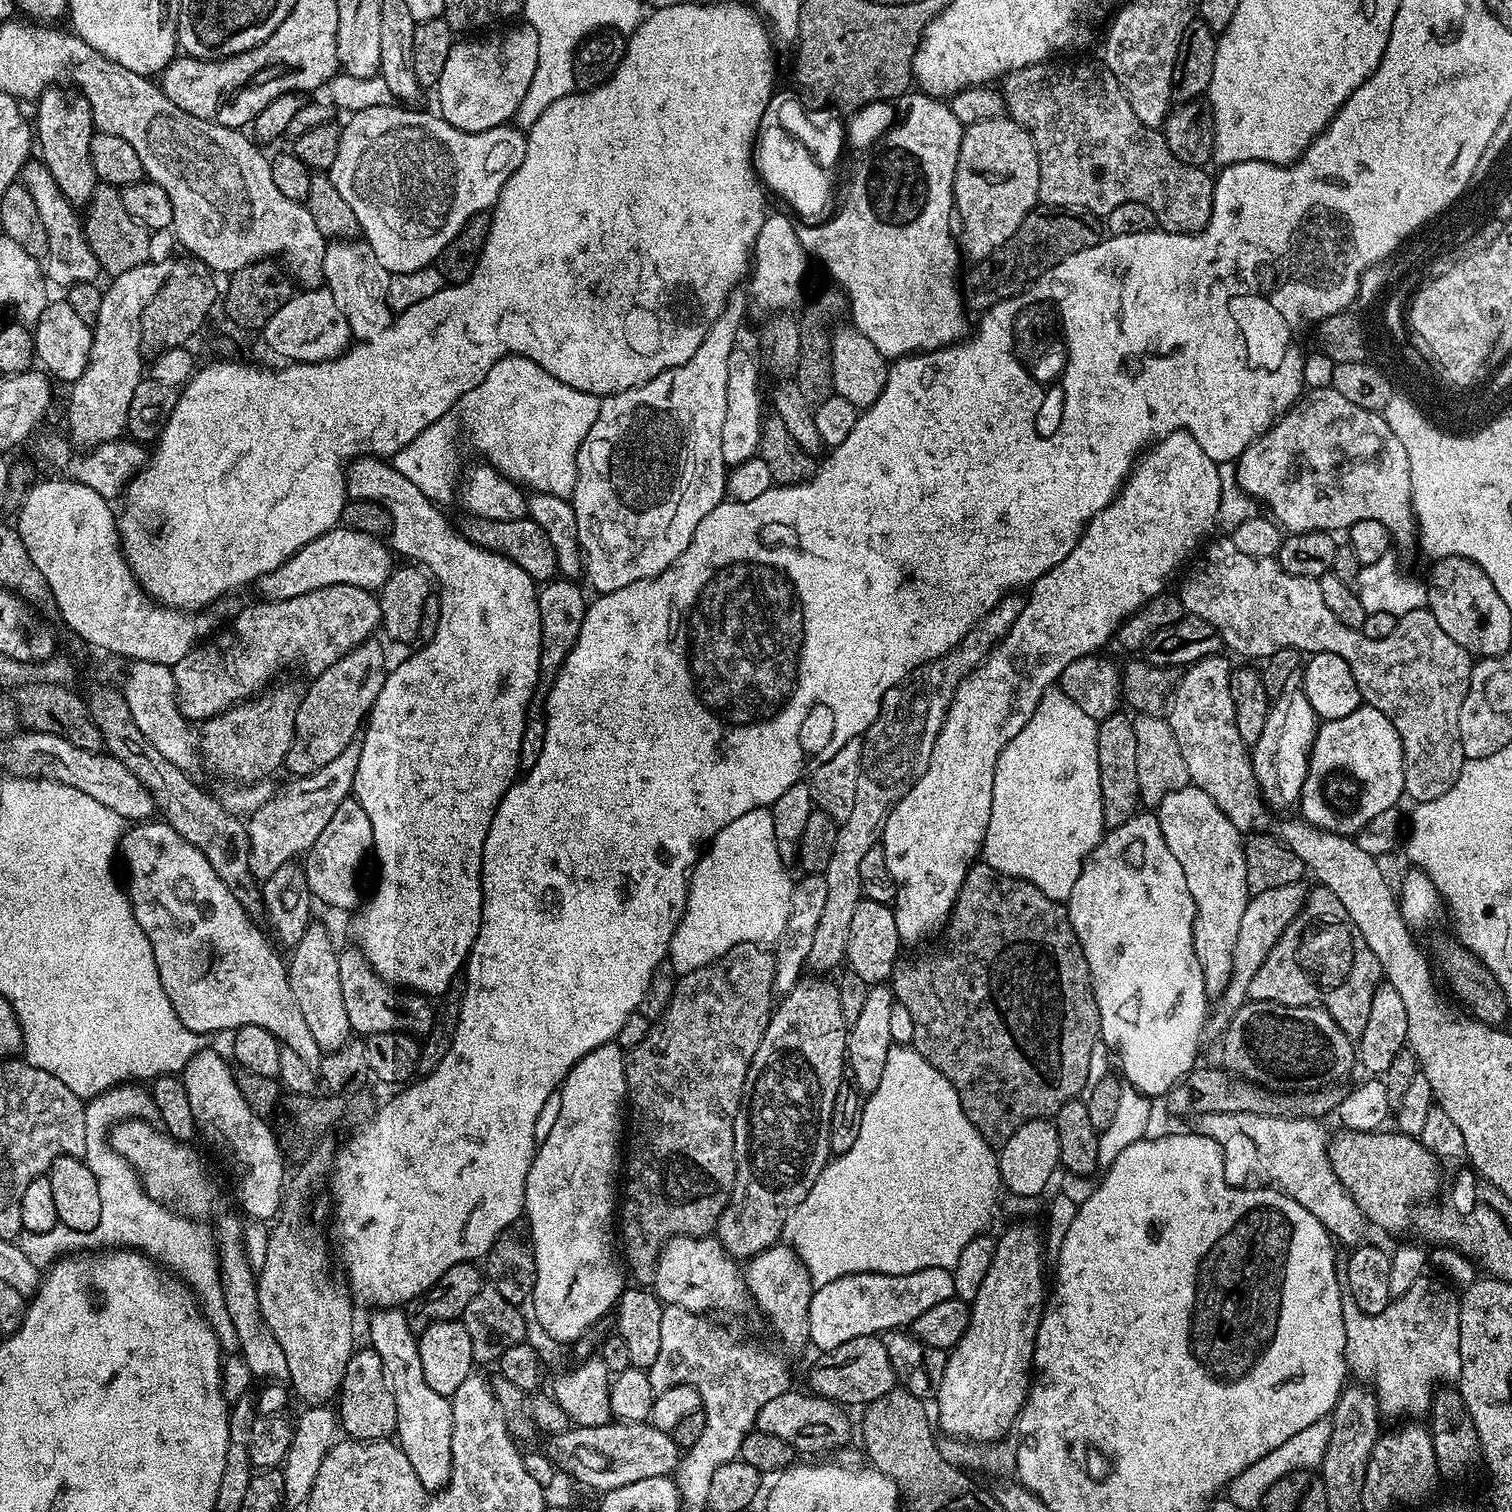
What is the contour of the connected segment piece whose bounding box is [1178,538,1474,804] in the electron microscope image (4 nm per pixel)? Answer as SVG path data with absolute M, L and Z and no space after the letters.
M1230 538L1215 540L1191 561L1192 569L1183 573L1184 581L1180 584L1178 595L1184 603L1185 613L1210 622L1210 626L1218 630L1223 647L1233 648L1240 656L1267 658L1283 648L1297 648L1301 654L1338 654L1338 658L1343 658L1346 666L1350 666L1354 682L1358 682L1361 701L1367 707L1382 710L1382 714L1394 722L1394 730L1398 730L1404 755L1404 796L1416 804L1442 798L1442 794L1446 794L1446 790L1458 782L1458 774L1465 761L1458 714L1462 714L1462 702L1466 702L1466 694L1470 690L1474 663L1472 653L1458 646L1458 642L1454 642L1454 638L1450 638L1450 634L1438 626L1438 618L1434 618L1427 607L1410 610L1410 614L1399 617L1394 634L1377 640L1366 638L1359 628L1342 626L1342 622L1334 618L1334 613L1322 598L1319 579L1290 574L1282 570L1276 558L1250 558L1250 554L1239 552Z

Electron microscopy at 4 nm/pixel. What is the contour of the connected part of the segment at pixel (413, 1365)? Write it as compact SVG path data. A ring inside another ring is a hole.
M382 1308L371 1314L373 1316L368 1320L367 1343L378 1354L378 1358L382 1358L382 1370L392 1385L396 1407L395 1439L410 1461L410 1466L414 1466L414 1474L418 1474L418 1482L422 1482L425 1493L438 1493L448 1485L452 1469L452 1401L447 1396L437 1394L426 1382L422 1358L418 1354L420 1342L407 1315L394 1308Z

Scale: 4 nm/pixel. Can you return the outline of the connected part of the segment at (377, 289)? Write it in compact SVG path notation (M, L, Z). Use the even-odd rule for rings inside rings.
M342 238L327 243L324 254L324 284L334 297L334 304L346 318L357 341L368 340L388 326L394 314L388 302L391 273L375 257L367 241Z

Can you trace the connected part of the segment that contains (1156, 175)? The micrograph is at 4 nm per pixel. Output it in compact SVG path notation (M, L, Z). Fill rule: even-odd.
M1045 62L1042 64L1031 64L1025 68L1019 68L1009 72L1003 77L1004 92L1002 99L1007 115L1018 126L1022 126L1034 138L1034 150L1038 150L1038 194L1040 195L1039 203L1049 204L1052 210L1079 210L1084 214L1091 214L1093 217L1107 218L1110 210L1114 206L1122 206L1122 202L1142 202L1142 206L1150 206L1154 210L1154 218L1157 225L1165 233L1169 232L1190 232L1198 234L1208 225L1208 219L1212 213L1212 186L1213 177L1207 176L1204 168L1195 168L1170 154L1170 146L1166 146L1166 138L1163 131L1159 128L1151 128L1142 122L1138 122L1138 114L1134 114L1134 106L1126 98L1123 86L1114 78L1114 74L1103 63L1096 64L1056 64L1057 62Z

